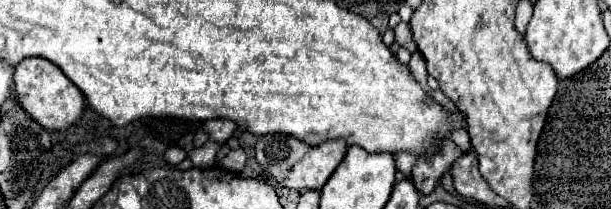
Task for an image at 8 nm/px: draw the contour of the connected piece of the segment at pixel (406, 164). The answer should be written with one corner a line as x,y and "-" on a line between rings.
399,152
399,154
395,154
397,168
399,168
401,172
405,172
405,174
407,174
407,178
409,178
409,174
411,174
411,168
413,168
415,160
417,160
417,156
415,156
415,154
411,154
411,152

